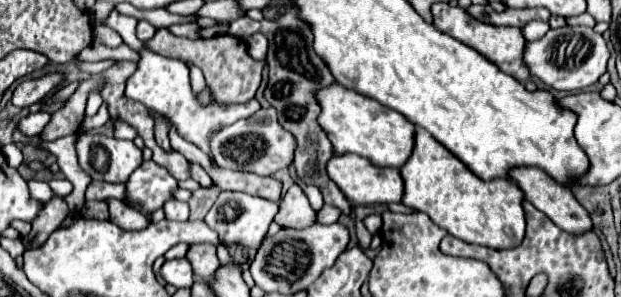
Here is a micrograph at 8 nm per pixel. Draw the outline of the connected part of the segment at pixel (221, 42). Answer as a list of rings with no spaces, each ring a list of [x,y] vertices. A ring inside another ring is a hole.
[[[158,29],[156,35],[146,43],[152,51],[174,57],[184,63],[194,63],[202,69],[208,87],[212,89],[212,99],[220,103],[246,103],[256,95],[256,89],[260,87],[260,77],[264,69],[264,61],[254,61],[248,55],[246,43],[242,39],[236,39],[232,35],[218,35],[212,39],[188,39],[188,37],[176,37],[168,29]]]

